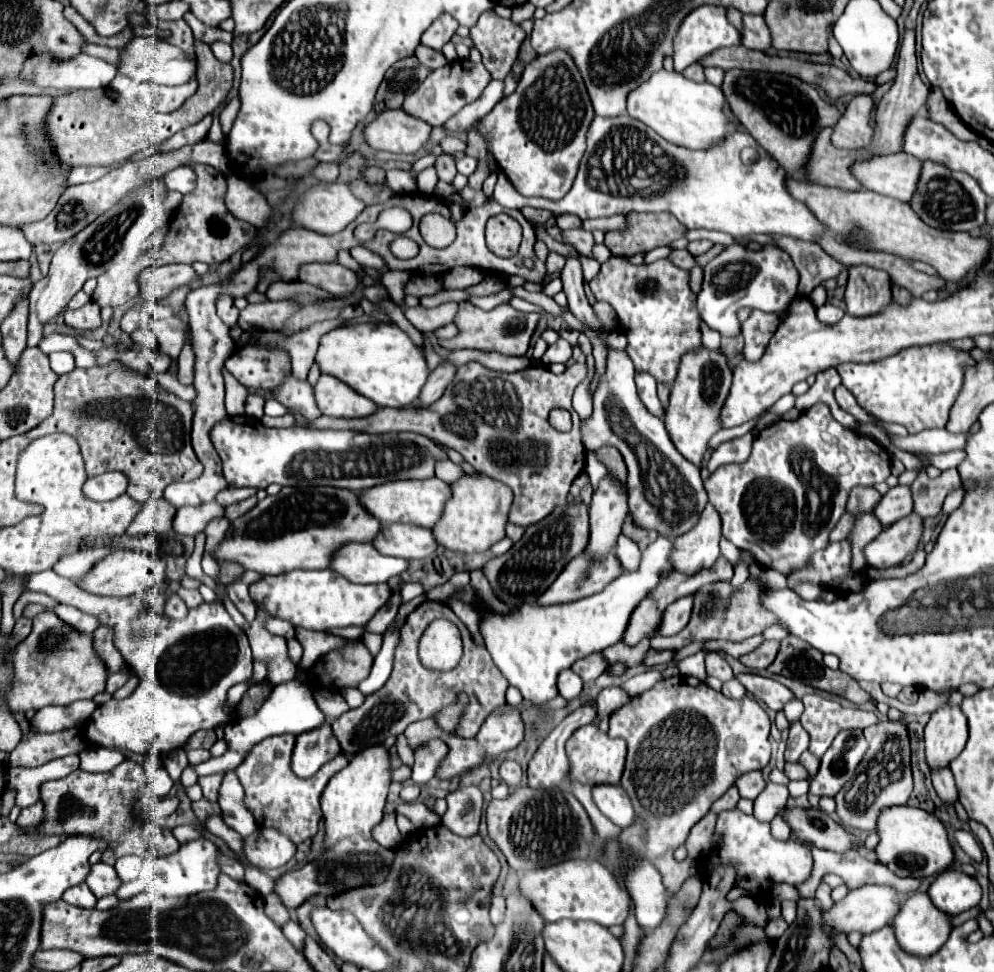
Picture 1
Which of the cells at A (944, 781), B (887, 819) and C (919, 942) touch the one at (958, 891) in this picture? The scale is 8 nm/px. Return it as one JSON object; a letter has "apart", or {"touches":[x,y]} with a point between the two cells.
{"A":"apart","B":{"touches":[938,873]},"C":{"touches":[937,906]}}

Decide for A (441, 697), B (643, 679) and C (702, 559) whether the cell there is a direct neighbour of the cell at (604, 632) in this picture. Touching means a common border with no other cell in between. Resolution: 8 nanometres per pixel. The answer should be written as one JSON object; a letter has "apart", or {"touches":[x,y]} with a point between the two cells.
{"A":{"touches":[496,665]},"B":"apart","C":{"touches":[671,553]}}

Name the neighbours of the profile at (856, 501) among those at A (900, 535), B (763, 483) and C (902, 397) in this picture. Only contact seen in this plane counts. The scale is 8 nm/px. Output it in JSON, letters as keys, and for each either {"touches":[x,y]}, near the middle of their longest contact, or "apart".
{"A":"apart","B":{"touches":[850,491]},"C":"apart"}

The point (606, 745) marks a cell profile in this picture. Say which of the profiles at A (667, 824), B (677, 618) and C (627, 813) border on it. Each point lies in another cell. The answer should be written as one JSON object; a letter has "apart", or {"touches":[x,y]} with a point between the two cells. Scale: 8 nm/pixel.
{"A":{"touches":[626,752]},"B":"apart","C":{"touches":[606,783]}}

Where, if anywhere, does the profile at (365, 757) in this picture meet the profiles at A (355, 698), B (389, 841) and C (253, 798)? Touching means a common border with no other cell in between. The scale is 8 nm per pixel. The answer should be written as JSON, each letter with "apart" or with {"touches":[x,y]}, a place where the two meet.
{"A":"apart","B":{"touches":[375,840]},"C":{"touches":[326,785]}}

